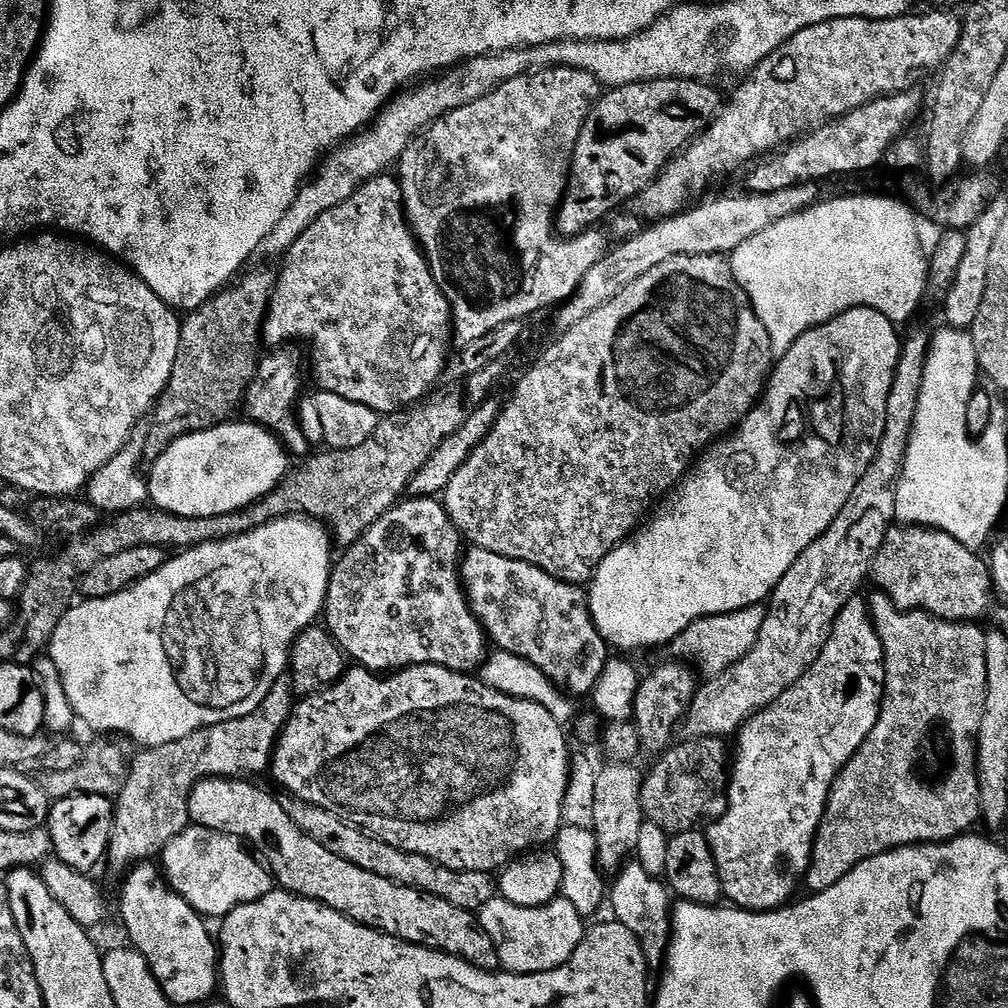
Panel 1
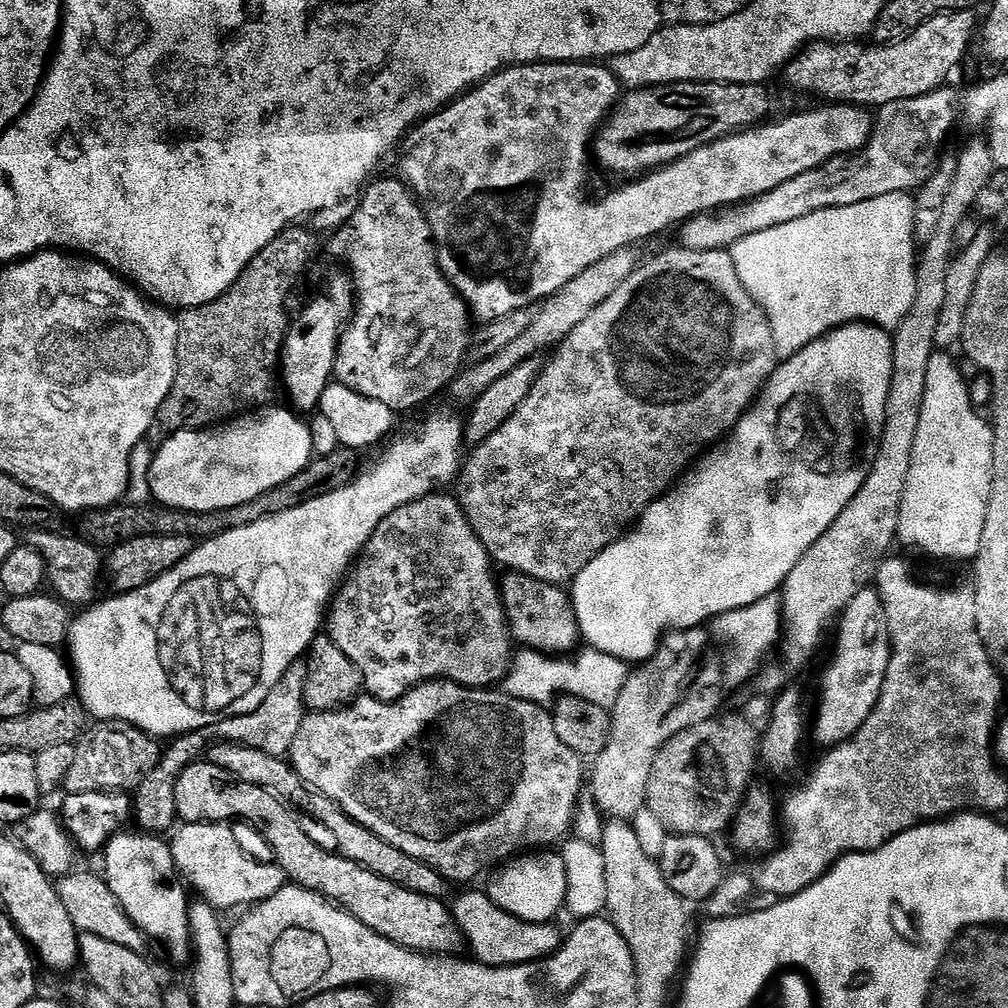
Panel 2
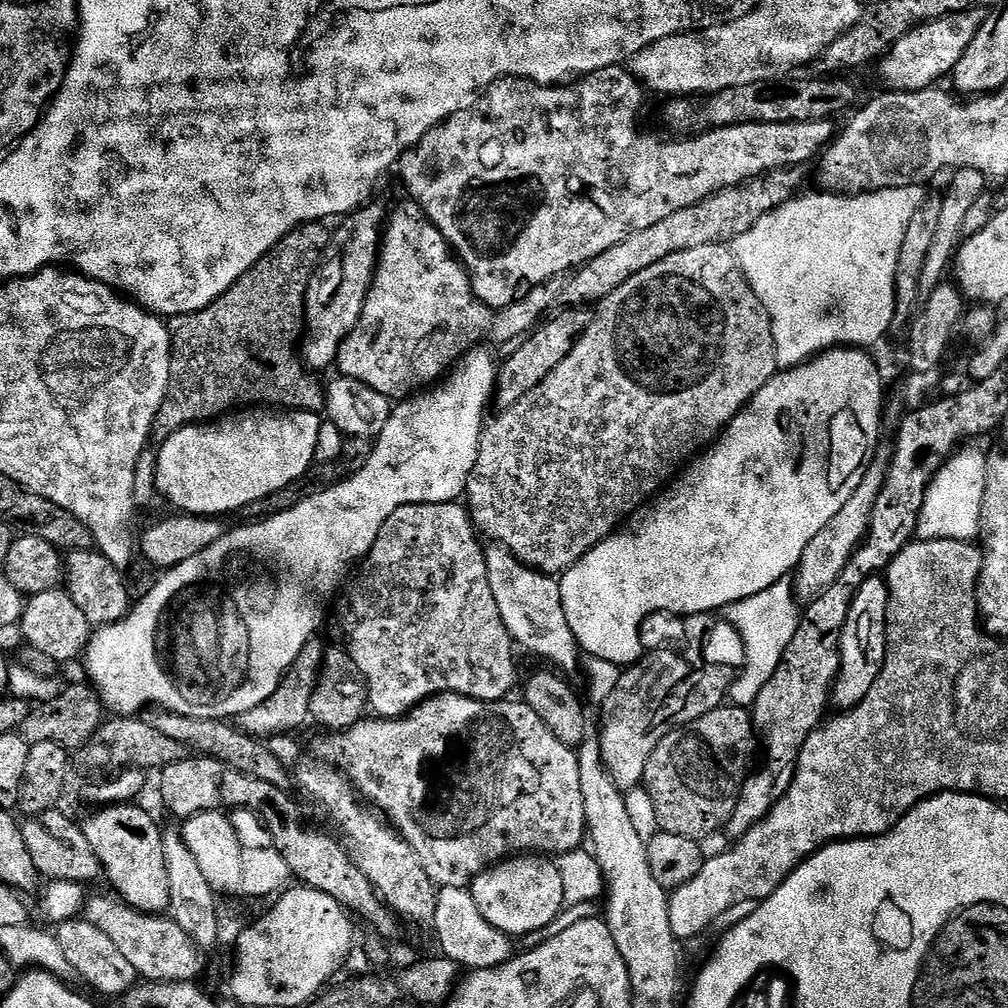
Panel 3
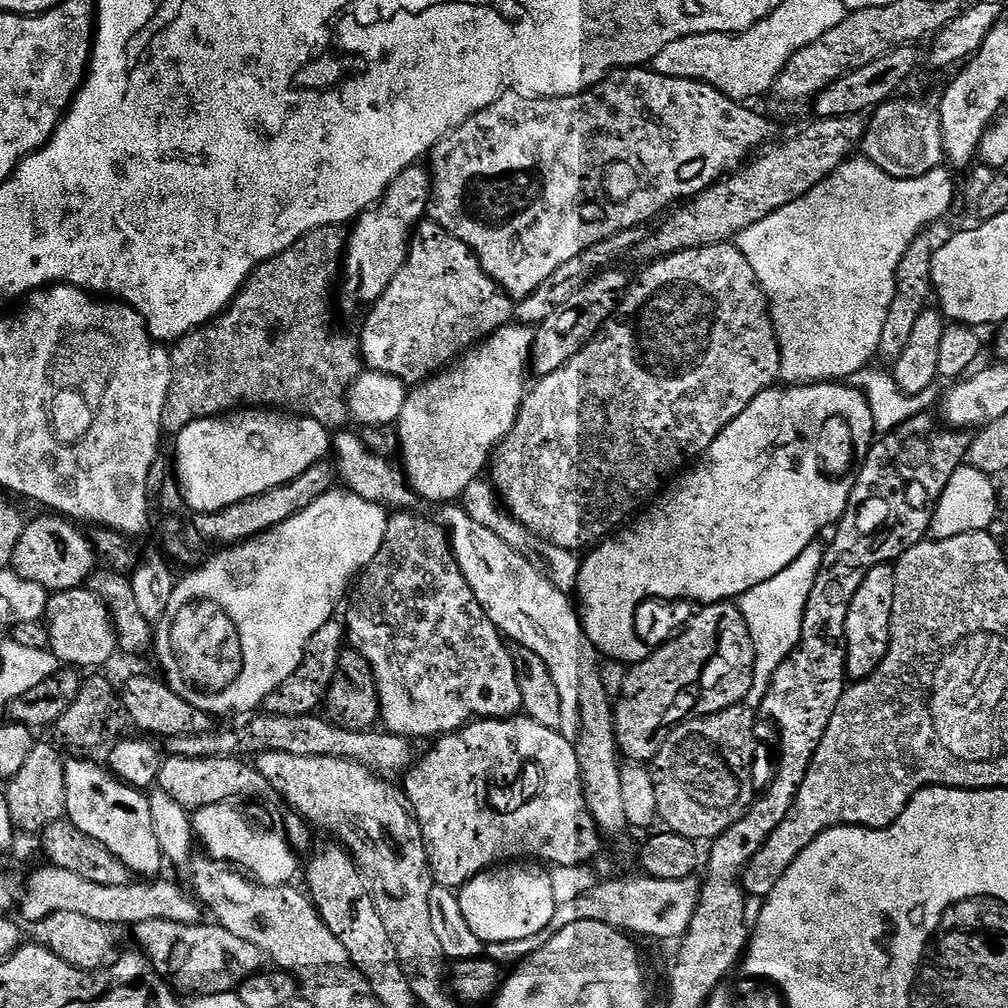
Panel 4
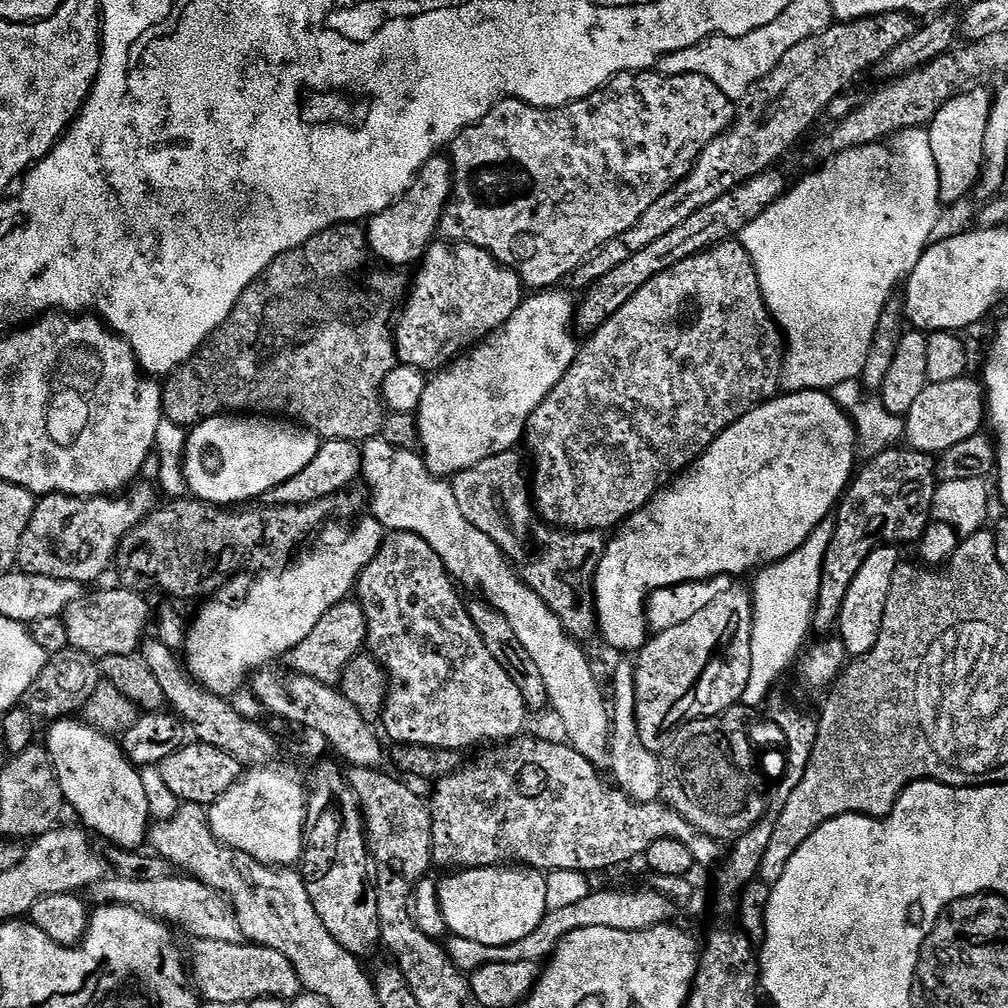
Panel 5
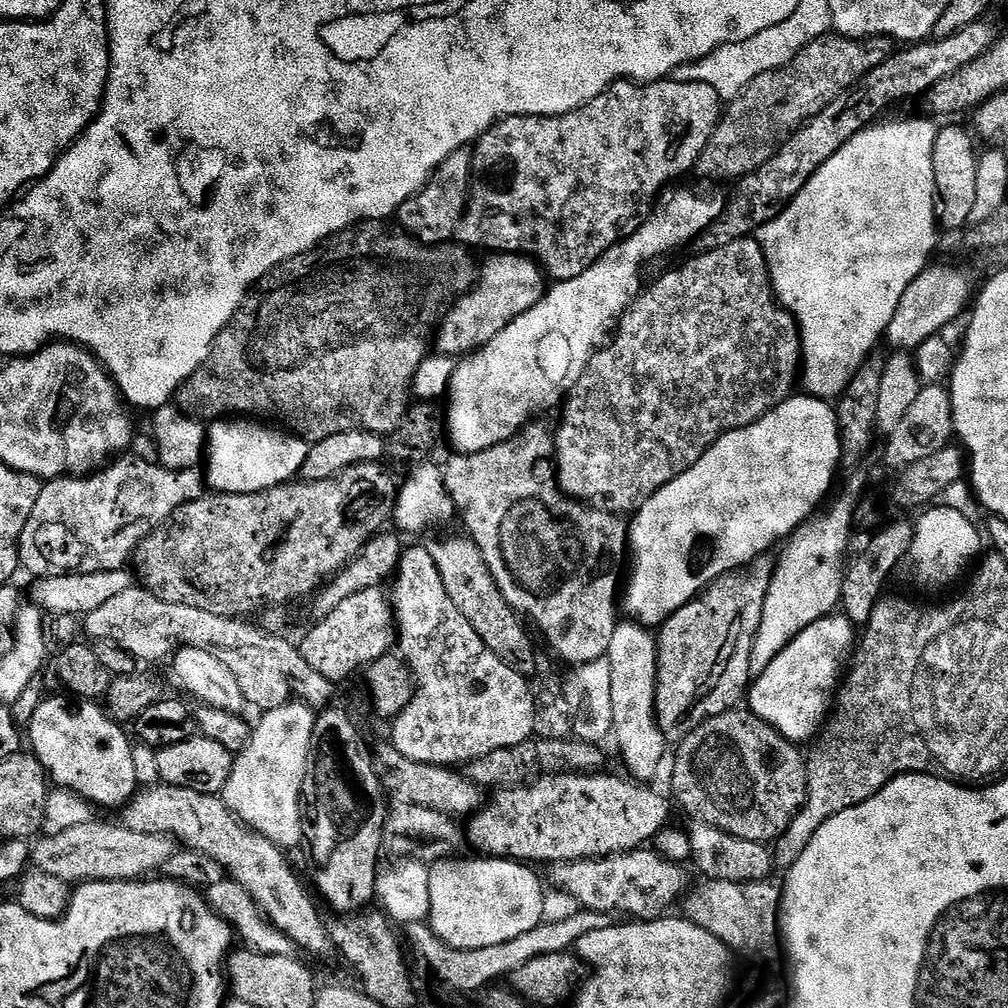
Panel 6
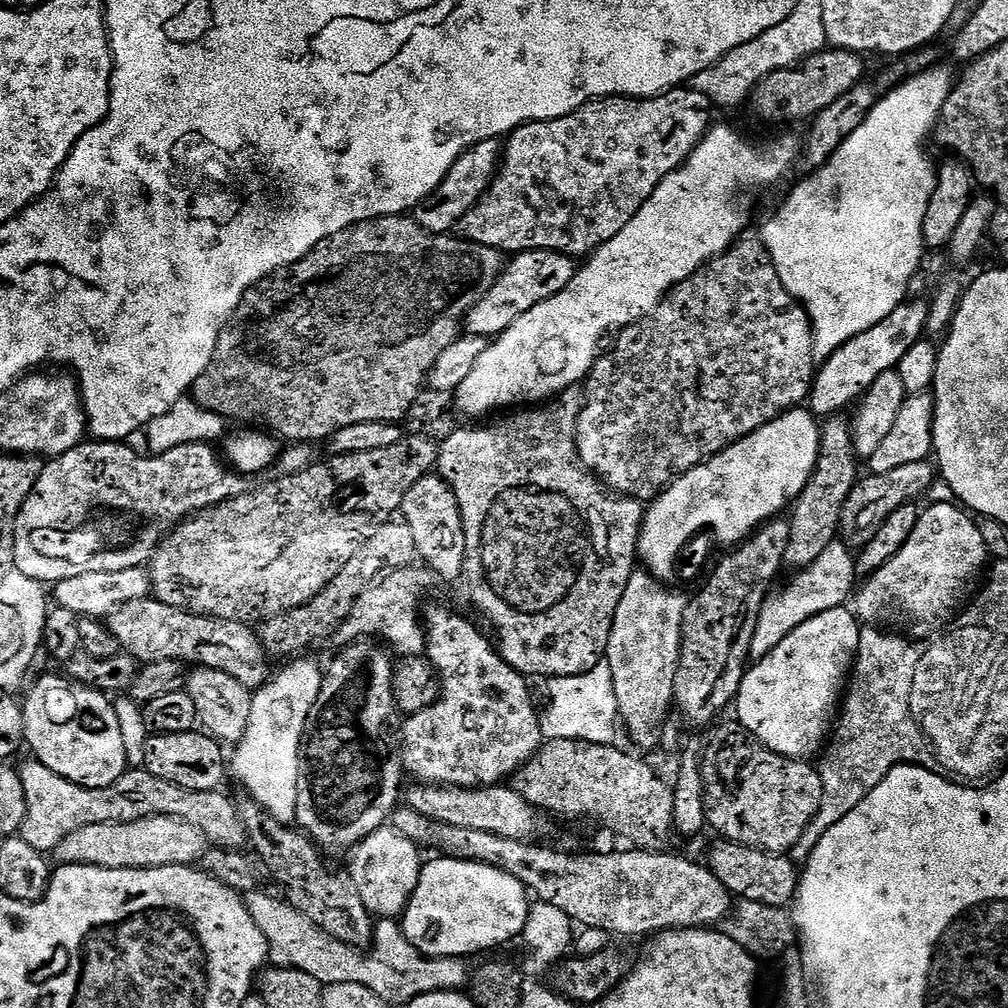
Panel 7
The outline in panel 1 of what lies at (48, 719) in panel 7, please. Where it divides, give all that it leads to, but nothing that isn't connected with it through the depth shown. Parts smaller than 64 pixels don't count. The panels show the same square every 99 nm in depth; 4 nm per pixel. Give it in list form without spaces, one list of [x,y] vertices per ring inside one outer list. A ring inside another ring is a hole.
[[[141,862],[127,873],[120,892],[120,916],[131,947],[150,962],[154,978],[173,1005],[200,1004],[217,995],[220,984],[218,944],[208,933],[205,917],[192,909],[190,901],[174,891],[155,863]]]

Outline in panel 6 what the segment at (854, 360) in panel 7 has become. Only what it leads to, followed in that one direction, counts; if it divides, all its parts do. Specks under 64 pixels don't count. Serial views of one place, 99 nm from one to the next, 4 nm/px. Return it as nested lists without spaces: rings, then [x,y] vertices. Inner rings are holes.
[[[940,263],[925,268],[918,278],[914,278],[914,282],[910,282],[906,294],[902,294],[886,333],[886,340],[893,344],[893,349],[916,350],[924,340],[937,335],[942,330],[939,328],[946,327],[951,320],[963,314],[972,296],[972,288],[962,273],[947,268],[947,263]]]

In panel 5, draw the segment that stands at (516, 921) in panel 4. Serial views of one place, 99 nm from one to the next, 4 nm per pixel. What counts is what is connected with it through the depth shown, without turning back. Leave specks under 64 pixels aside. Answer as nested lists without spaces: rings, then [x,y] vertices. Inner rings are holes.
[[[497,866],[457,873],[438,888],[441,912],[455,936],[487,946],[506,946],[518,942],[518,938],[526,938],[550,911],[543,871],[527,866]]]

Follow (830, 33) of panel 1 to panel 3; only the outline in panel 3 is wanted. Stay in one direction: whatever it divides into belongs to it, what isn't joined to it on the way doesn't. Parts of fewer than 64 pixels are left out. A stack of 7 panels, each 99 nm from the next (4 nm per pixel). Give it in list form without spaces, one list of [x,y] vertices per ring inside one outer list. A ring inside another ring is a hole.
[[[975,8],[969,12],[950,14],[906,34],[879,61],[880,76],[884,79],[883,87],[893,92],[921,92],[939,85],[943,76],[951,77],[955,73],[958,62],[962,62],[962,54],[966,54],[970,42],[974,42],[985,19],[985,9]]]

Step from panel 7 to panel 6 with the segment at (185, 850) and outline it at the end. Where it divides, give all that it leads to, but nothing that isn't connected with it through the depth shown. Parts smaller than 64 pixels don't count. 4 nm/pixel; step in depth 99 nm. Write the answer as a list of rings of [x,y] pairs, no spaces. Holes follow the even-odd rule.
[[[93,822],[82,826],[70,826],[62,834],[44,836],[41,844],[31,849],[30,860],[39,871],[64,881],[69,886],[79,886],[90,880],[138,880],[159,873],[160,867],[174,853],[173,841],[158,832],[139,832],[125,828],[123,823],[99,824]]]

